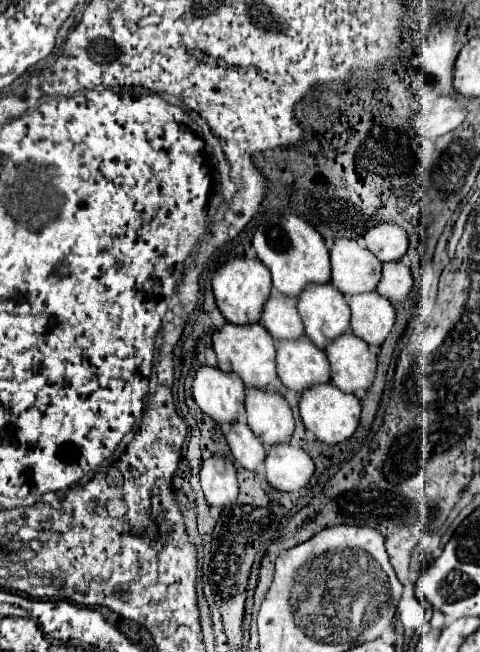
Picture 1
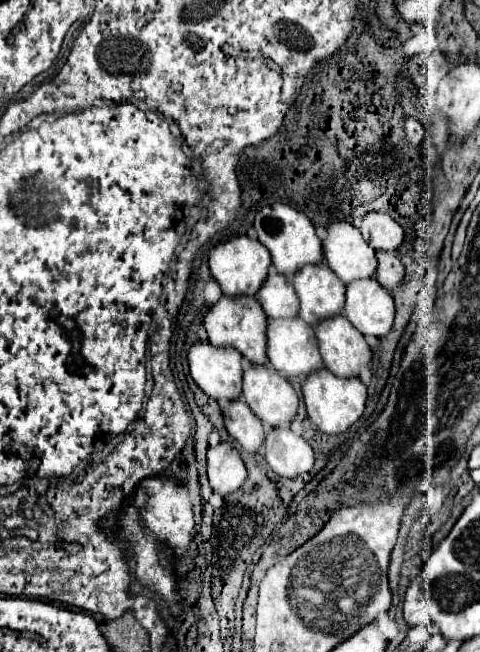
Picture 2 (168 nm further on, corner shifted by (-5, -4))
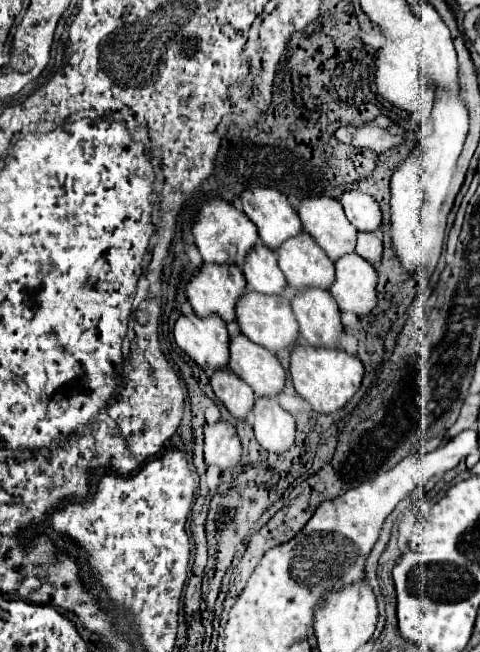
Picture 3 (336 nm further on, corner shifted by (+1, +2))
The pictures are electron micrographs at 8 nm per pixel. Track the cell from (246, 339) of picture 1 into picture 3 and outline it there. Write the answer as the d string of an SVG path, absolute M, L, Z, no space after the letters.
M202 263L186 285L186 297L198 315L218 313L224 321L234 321L236 301L246 291L246 279L236 265Z

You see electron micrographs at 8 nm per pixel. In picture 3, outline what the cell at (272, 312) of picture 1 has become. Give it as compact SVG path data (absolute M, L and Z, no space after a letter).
M258 241L244 257L242 273L248 281L248 289L268 295L282 295L286 289L286 277L278 267L276 253L262 241Z

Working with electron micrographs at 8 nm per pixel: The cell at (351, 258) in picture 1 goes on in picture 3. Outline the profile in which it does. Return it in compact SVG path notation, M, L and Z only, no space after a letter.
M306 197L298 205L298 217L304 231L316 239L332 261L354 251L356 227L346 219L346 213L336 199Z

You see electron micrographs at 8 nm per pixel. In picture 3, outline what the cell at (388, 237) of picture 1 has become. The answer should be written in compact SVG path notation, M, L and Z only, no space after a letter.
M346 191L340 195L340 203L346 211L348 221L358 229L358 231L376 231L382 223L382 213L378 203L362 193L362 191Z

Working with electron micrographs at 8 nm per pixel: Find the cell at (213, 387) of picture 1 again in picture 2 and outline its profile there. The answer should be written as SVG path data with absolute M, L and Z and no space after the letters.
M194 343L188 351L190 375L210 399L236 401L242 395L242 355L236 349L216 349L210 343Z

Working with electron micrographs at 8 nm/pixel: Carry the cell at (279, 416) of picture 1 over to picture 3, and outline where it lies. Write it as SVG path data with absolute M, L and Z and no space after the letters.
M238 333L230 339L228 367L246 381L256 395L276 397L284 389L284 369L274 353Z

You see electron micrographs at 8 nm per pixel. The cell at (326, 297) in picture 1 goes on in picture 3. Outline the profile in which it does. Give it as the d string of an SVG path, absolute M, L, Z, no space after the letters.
M306 231L298 233L292 239L286 239L282 247L278 247L276 255L278 265L292 289L330 289L330 283L334 281L334 265Z

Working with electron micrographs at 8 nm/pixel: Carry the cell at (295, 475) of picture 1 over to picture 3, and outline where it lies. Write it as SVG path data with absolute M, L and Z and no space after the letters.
M256 397L254 417L256 439L266 451L282 453L294 445L296 423L274 397Z

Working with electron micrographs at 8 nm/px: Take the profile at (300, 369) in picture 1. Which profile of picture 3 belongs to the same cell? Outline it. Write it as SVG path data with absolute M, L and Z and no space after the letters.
M258 291L242 293L236 305L236 319L238 319L240 331L254 343L266 347L270 353L290 349L294 347L298 339L298 321L294 319L294 313L290 311L288 299L282 295L264 295Z

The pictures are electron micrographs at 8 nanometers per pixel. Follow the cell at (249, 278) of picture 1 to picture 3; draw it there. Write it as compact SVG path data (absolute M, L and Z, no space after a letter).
M208 197L202 203L202 207L196 211L192 219L192 233L200 249L200 255L206 263L242 265L242 259L246 257L250 247L254 247L254 243L258 241L258 231L254 223L242 211L238 211L232 203L218 197Z

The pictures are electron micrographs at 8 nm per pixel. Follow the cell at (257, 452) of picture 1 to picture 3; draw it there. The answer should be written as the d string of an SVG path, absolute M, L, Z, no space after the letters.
M216 369L210 377L210 385L226 409L238 421L244 421L246 413L254 407L254 391L250 385L238 379L238 375L234 375L230 369Z

